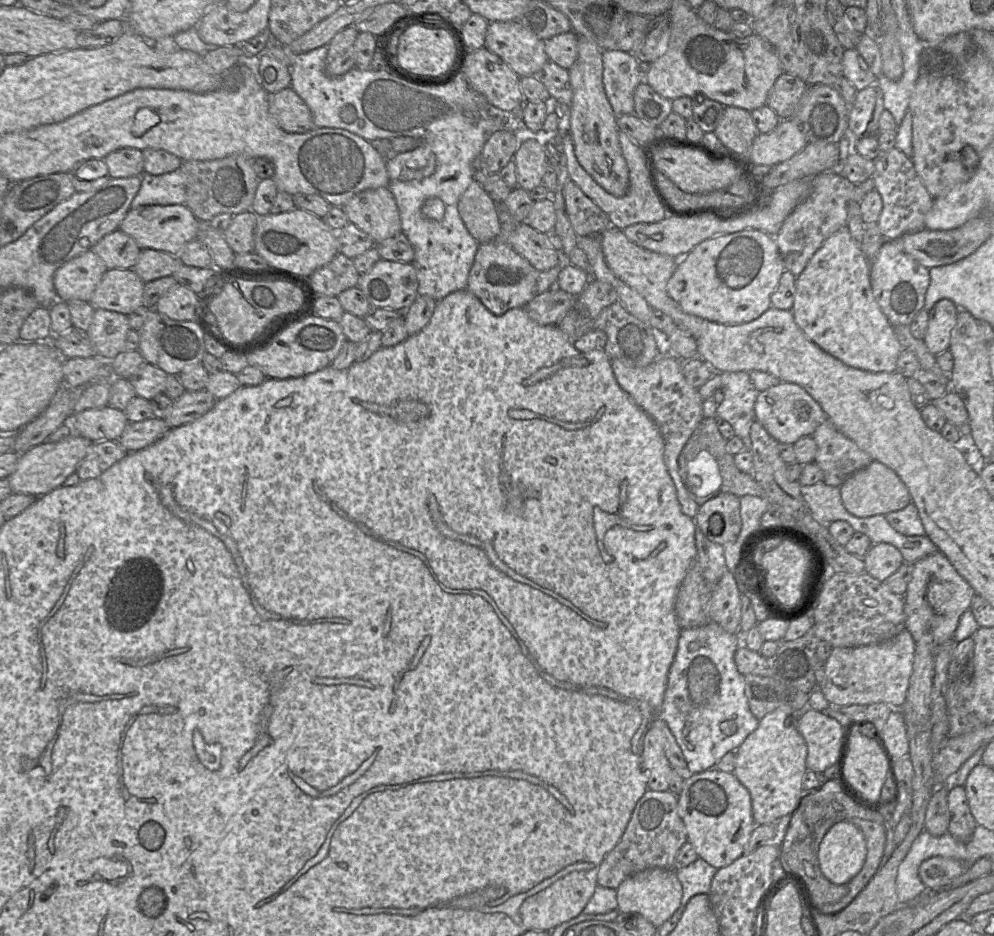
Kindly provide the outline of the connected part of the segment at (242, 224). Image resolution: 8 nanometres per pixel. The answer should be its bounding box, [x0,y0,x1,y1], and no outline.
[222,210,257,253]

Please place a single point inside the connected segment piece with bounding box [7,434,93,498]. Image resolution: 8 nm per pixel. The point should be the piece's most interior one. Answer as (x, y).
(43, 468)

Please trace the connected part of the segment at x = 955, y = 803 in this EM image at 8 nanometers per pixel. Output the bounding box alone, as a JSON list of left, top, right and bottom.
[947,786,978,842]

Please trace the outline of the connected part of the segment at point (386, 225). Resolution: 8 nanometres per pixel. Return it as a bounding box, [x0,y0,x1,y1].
[341,187,402,245]

